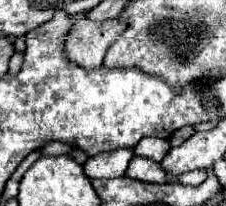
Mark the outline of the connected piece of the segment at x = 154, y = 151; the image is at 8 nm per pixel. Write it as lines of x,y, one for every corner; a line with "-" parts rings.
146,137
140,141
140,145
134,149
136,155
142,155
142,157
150,157
154,161
162,161
166,157
170,149
170,143
168,139
156,139
156,137

